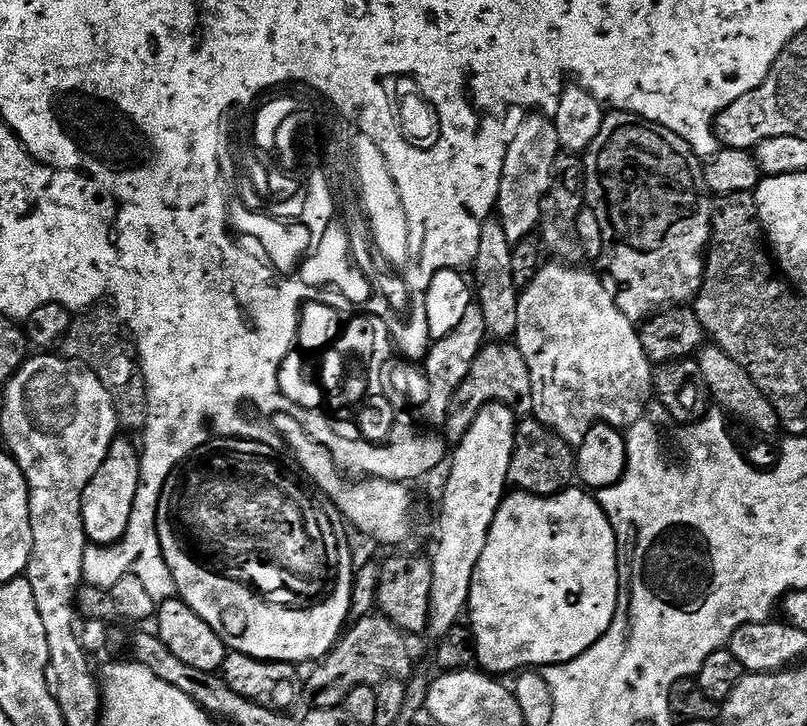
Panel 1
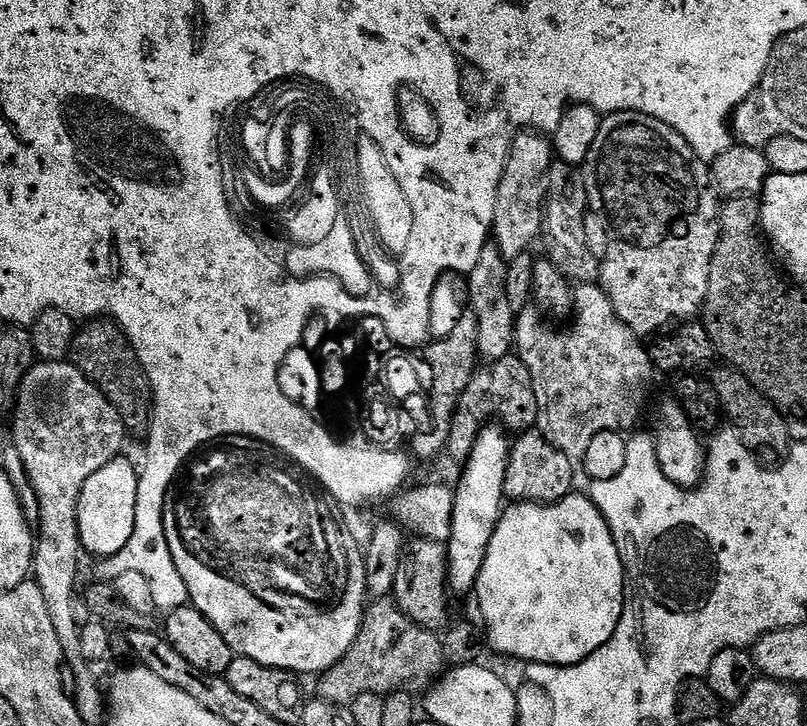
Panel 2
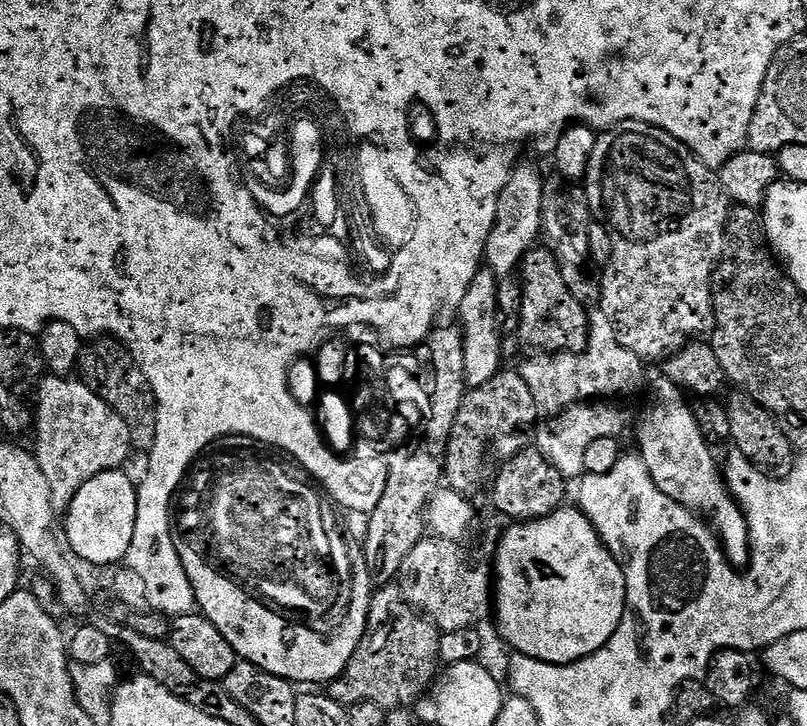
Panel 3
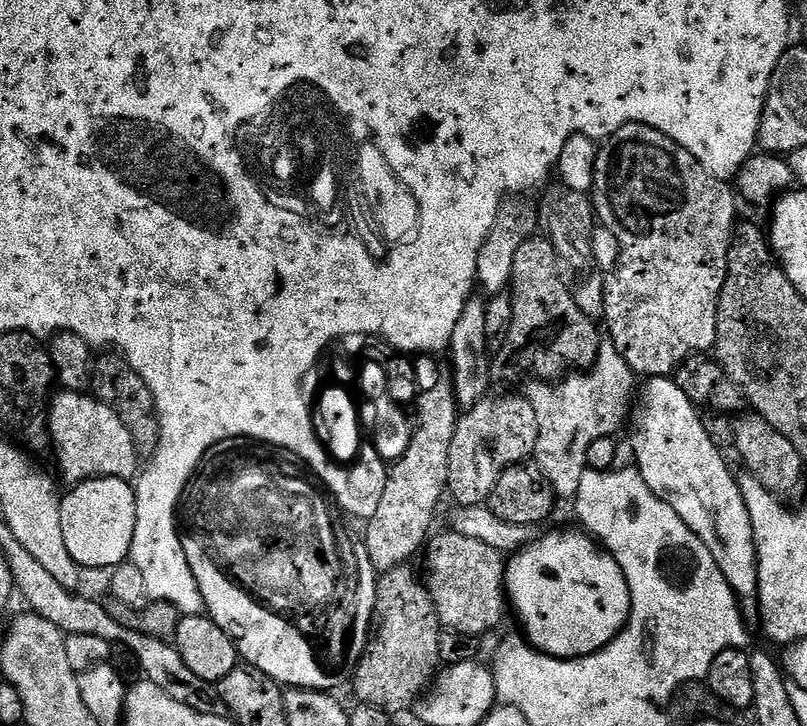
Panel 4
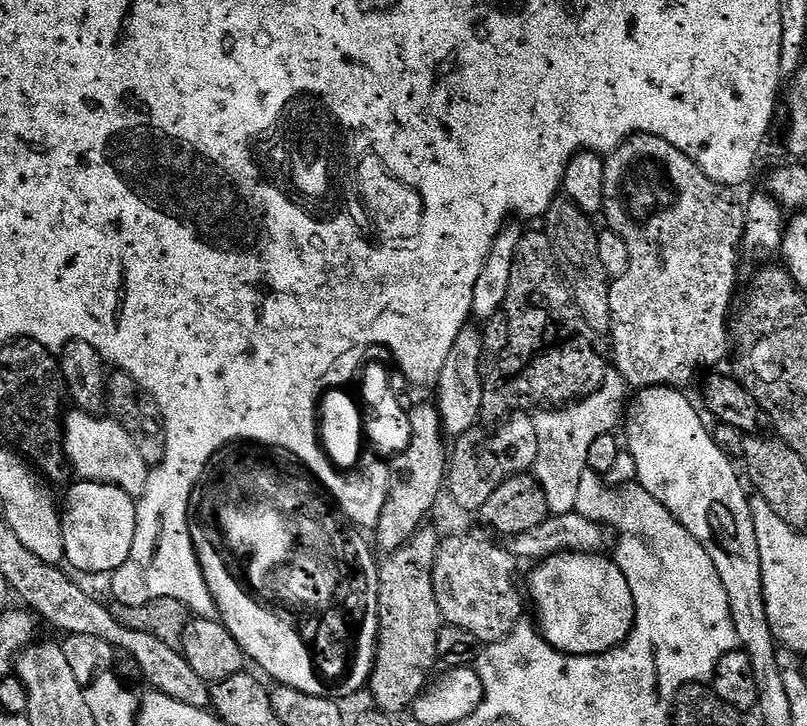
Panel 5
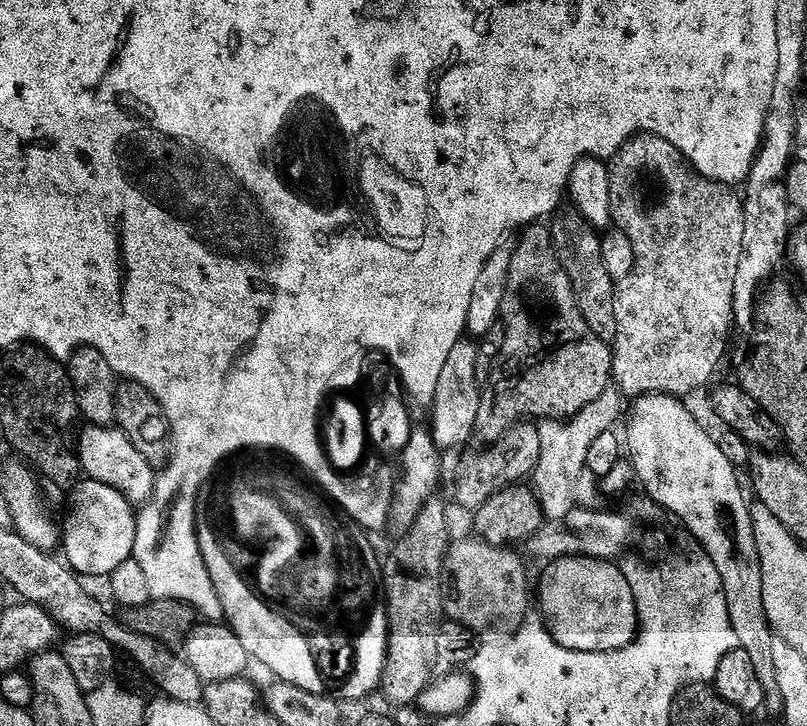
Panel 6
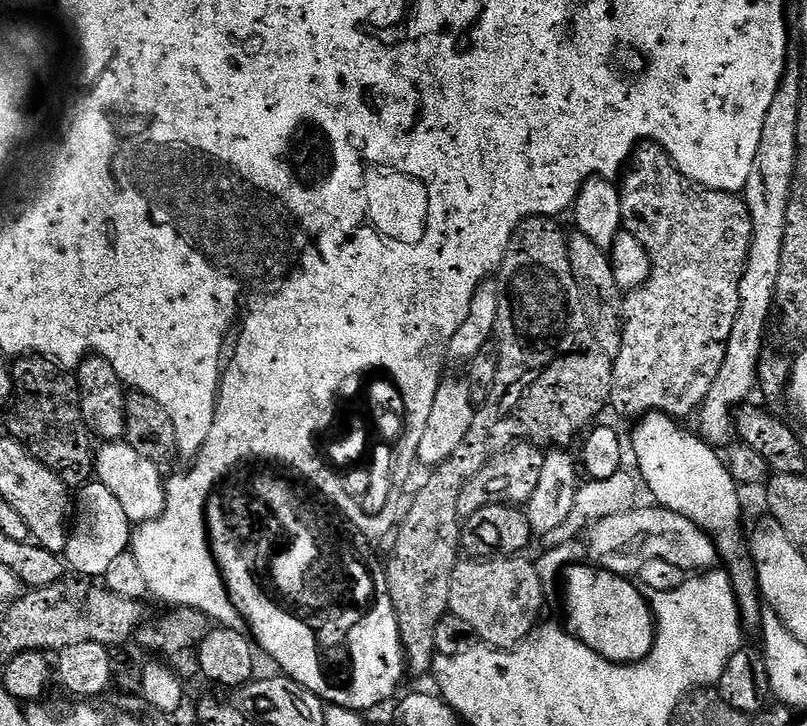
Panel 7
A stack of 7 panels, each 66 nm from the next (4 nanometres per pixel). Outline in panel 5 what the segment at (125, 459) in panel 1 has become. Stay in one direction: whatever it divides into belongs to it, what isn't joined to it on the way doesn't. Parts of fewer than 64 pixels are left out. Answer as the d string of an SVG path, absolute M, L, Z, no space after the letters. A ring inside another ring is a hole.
M80 480L68 492L64 504L62 500L62 519L64 528L64 559L72 563L77 573L113 572L118 566L129 563L133 559L132 548L136 543L137 501L126 495L117 484L109 484L99 480Z

